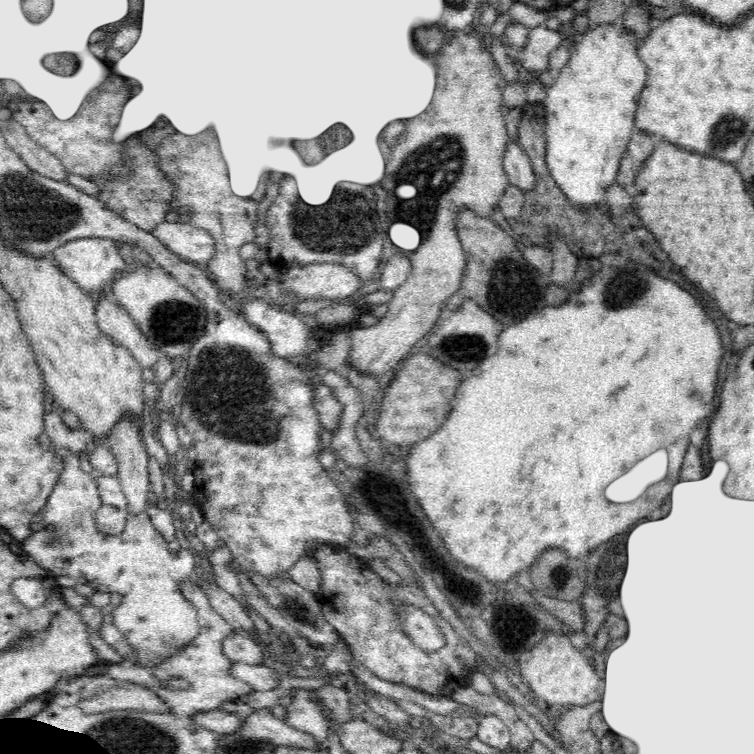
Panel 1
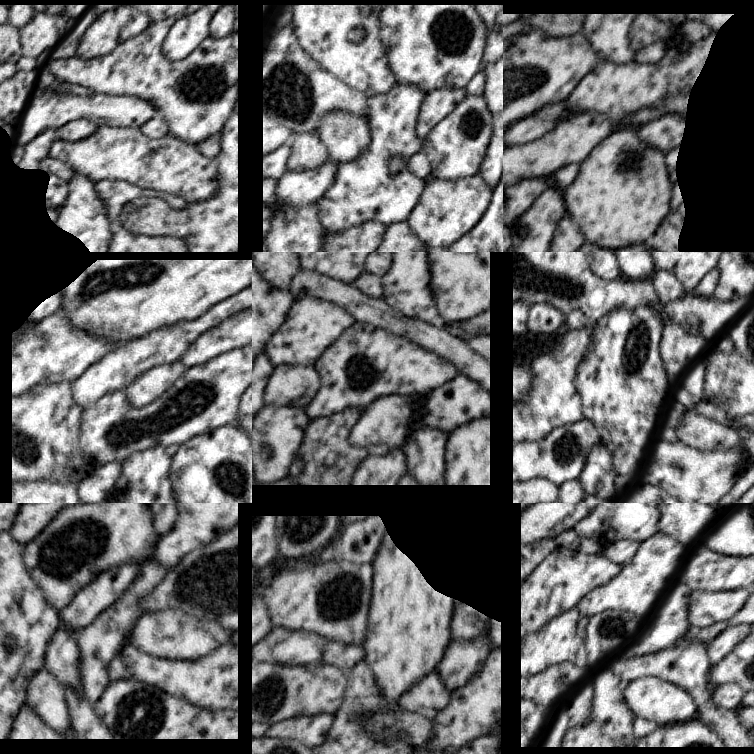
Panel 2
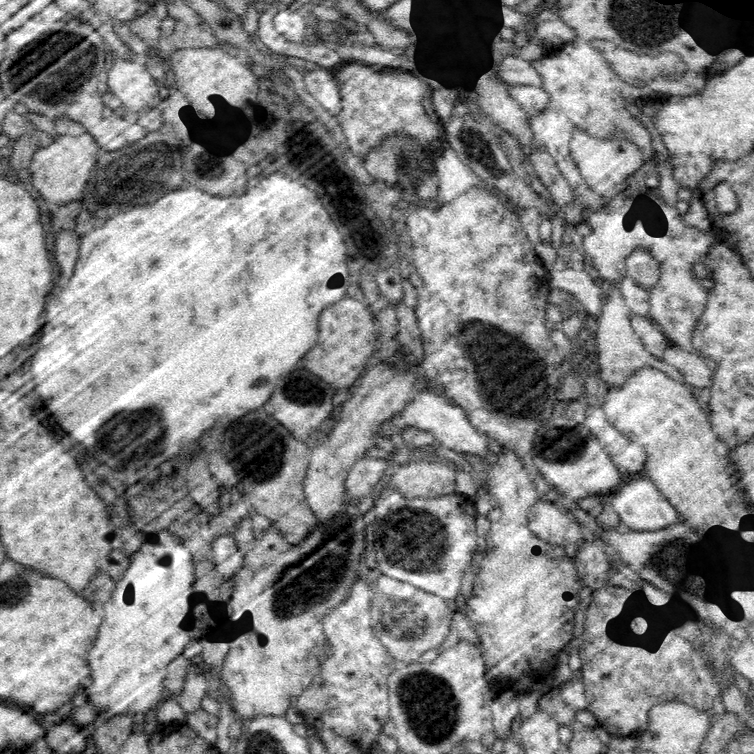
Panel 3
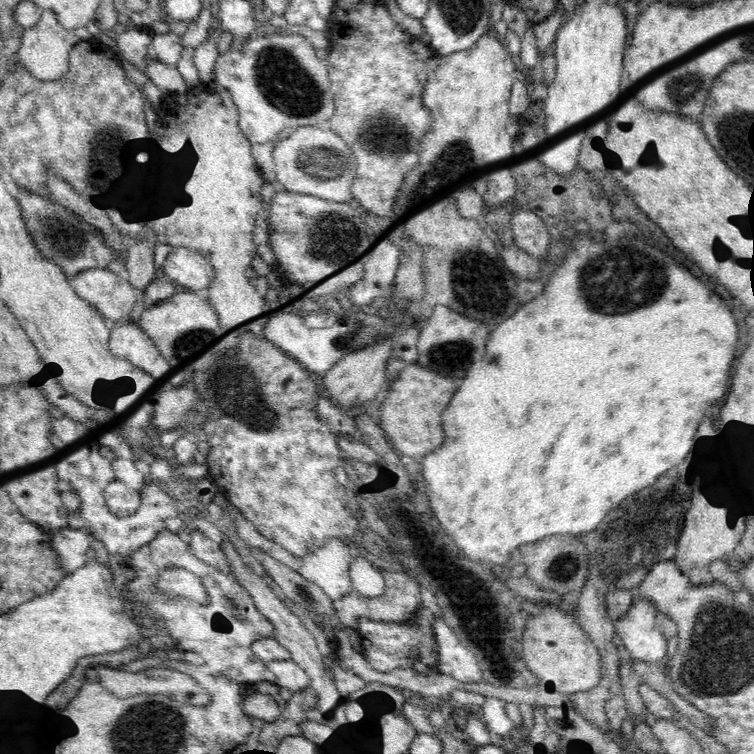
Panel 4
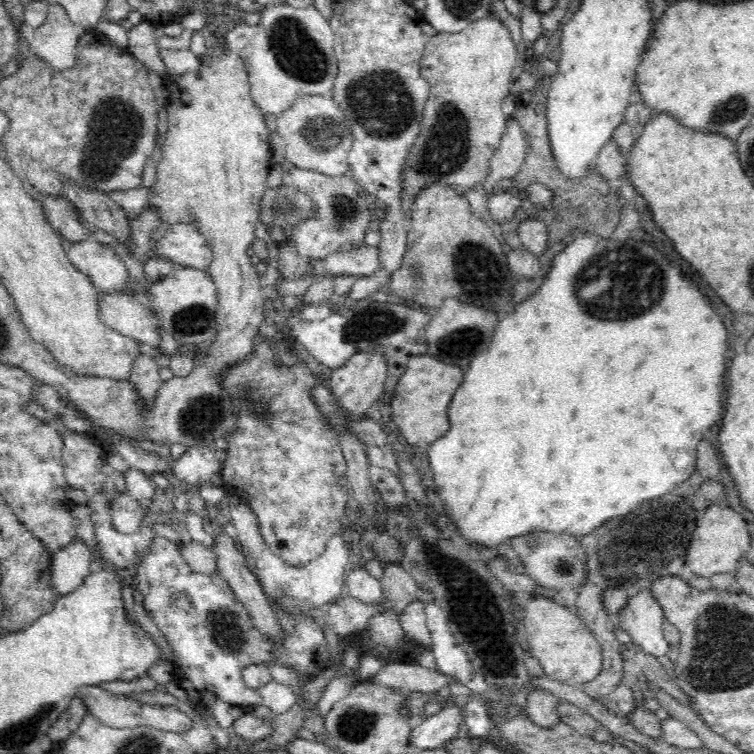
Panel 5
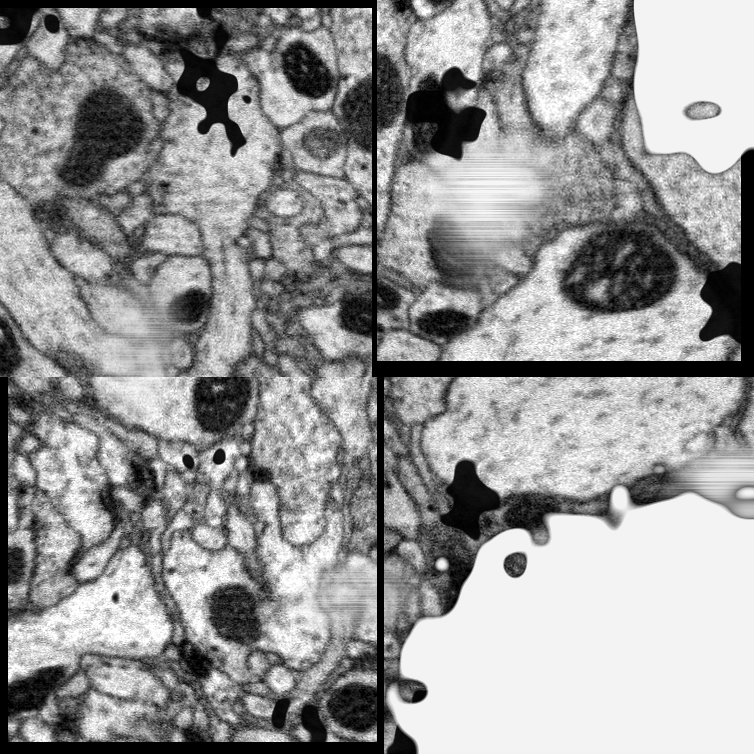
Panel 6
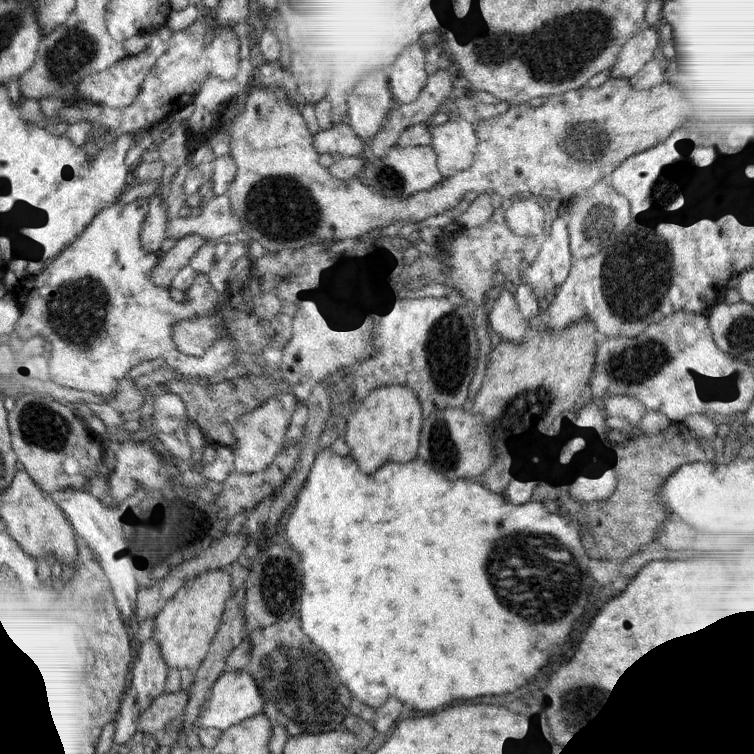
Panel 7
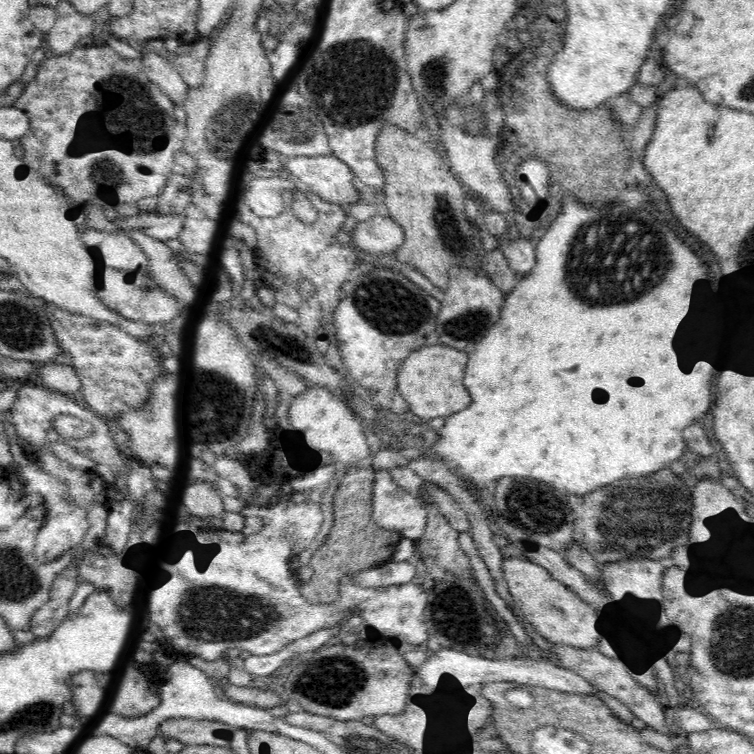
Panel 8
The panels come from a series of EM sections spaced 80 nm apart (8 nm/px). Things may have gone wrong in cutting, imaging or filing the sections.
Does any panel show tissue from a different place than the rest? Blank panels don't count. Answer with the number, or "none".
2

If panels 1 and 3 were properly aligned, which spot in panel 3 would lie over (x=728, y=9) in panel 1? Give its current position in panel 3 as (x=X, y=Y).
(x=2, y=707)

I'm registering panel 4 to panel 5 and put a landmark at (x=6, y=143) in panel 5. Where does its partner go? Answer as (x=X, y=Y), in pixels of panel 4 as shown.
(x=4, y=154)

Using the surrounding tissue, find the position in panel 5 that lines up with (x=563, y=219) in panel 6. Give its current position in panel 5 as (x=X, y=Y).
(x=574, y=224)

